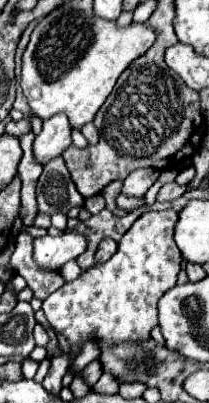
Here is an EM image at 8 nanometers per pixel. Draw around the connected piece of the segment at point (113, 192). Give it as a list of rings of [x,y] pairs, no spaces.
[[[115,180],[114,182],[111,182],[110,184],[108,184],[108,186],[106,186],[106,188],[104,188],[104,190],[101,193],[105,199],[106,208],[109,209],[116,216],[118,216],[116,212],[118,212],[118,210],[121,210],[121,209],[119,209],[116,206],[115,201],[118,194],[121,193],[122,185],[123,185],[122,180]]]

